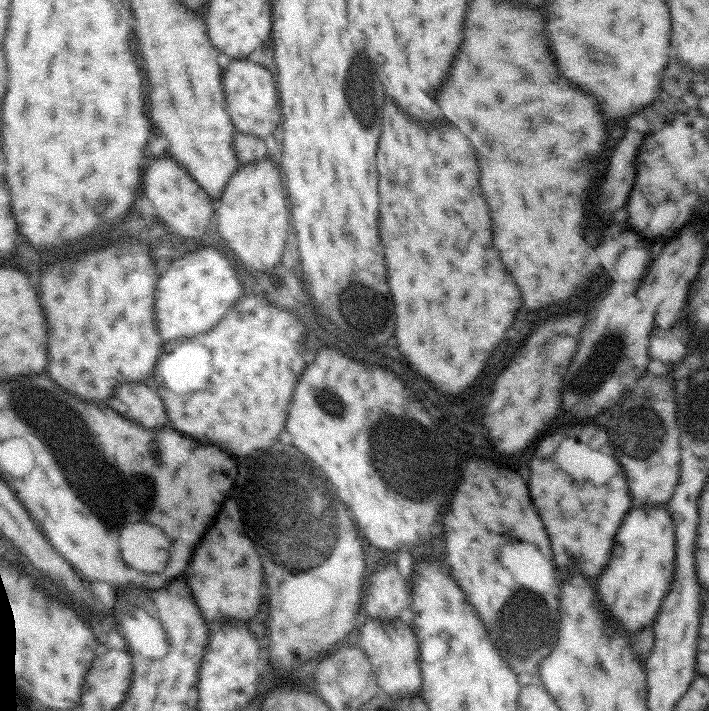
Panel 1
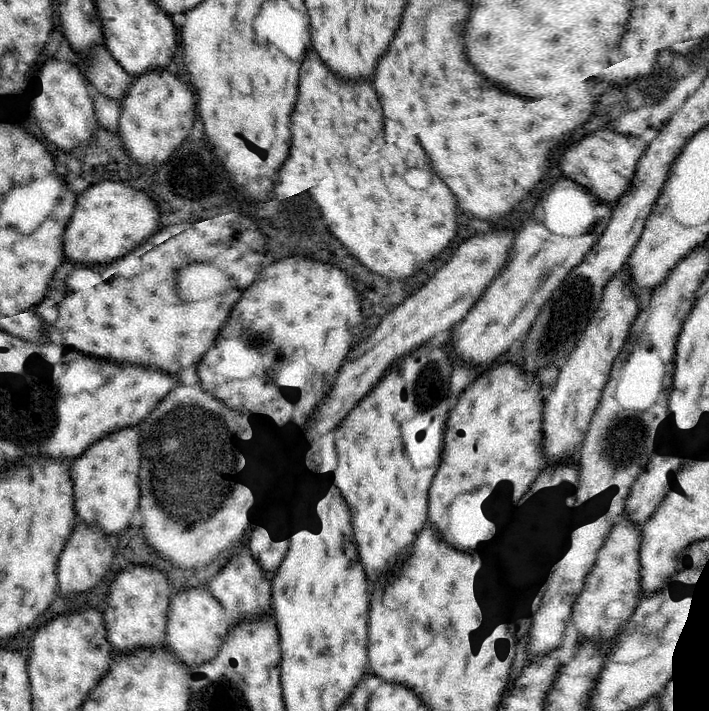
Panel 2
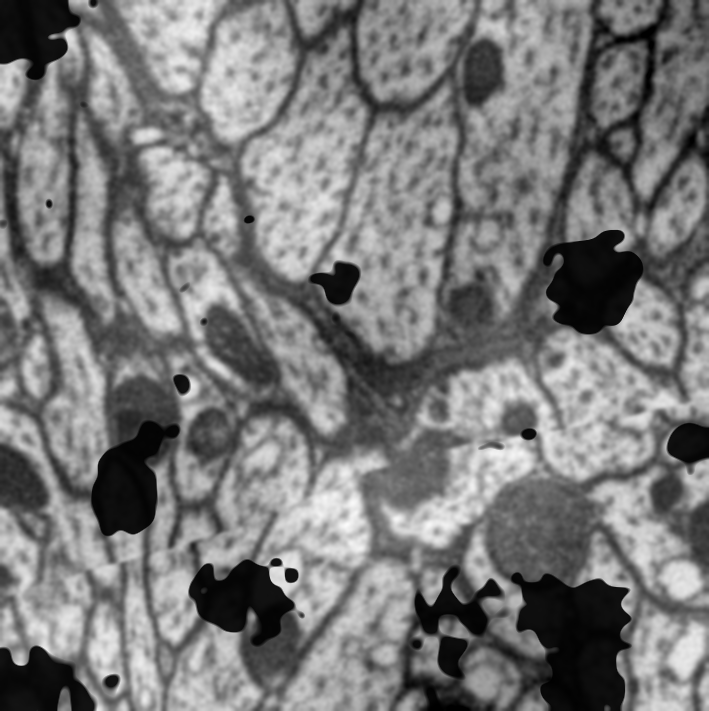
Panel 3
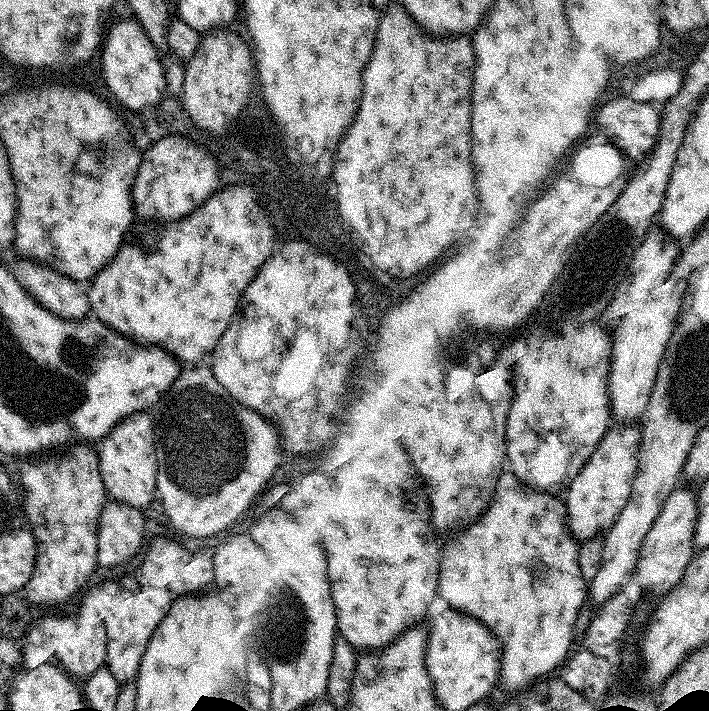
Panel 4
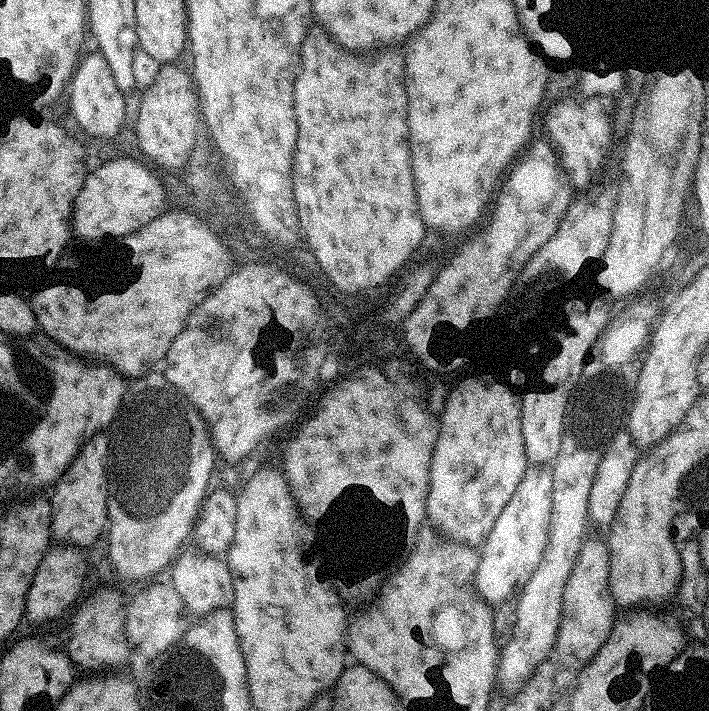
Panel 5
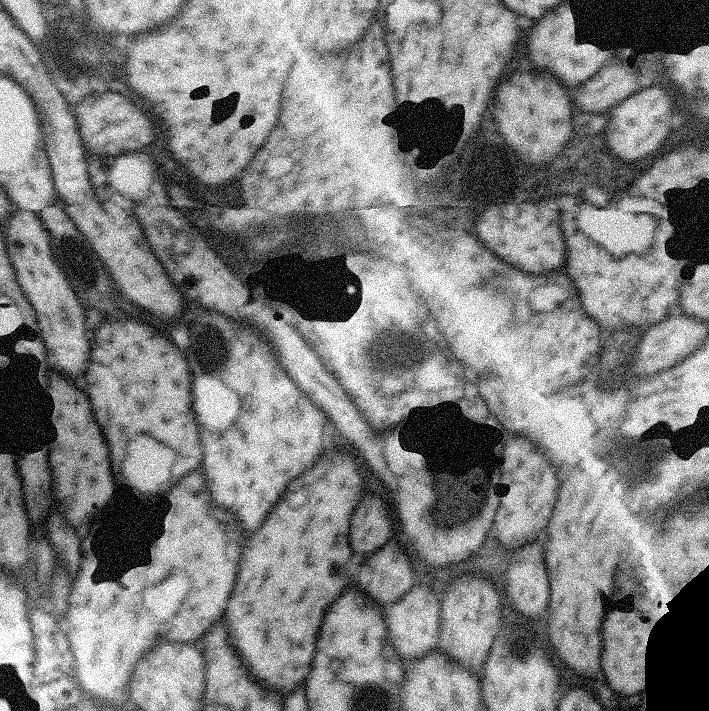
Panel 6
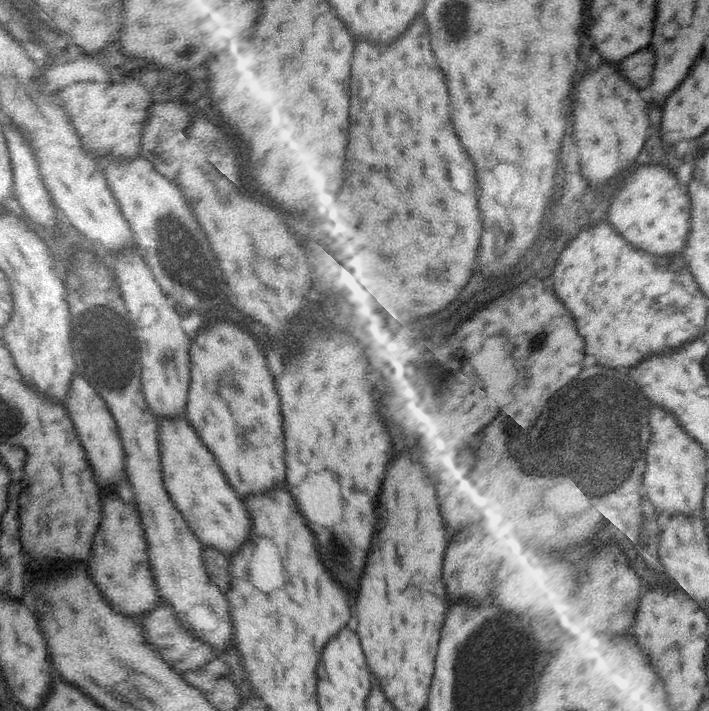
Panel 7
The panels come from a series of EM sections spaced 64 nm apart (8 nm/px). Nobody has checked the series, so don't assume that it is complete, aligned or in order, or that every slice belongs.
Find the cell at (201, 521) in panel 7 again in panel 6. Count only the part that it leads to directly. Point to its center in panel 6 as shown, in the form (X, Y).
(77, 461)

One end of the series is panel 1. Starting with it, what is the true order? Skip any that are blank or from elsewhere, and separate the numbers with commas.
1, 3, 7, 5, 4, 2, 6

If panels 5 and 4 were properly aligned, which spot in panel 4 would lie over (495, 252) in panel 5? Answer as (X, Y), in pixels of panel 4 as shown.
(561, 217)

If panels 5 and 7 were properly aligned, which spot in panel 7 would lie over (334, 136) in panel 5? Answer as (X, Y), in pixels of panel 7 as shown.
(416, 122)

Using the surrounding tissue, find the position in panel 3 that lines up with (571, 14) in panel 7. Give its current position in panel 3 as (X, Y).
(581, 64)

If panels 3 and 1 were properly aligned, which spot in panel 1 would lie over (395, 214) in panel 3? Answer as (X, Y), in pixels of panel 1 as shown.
(436, 231)

